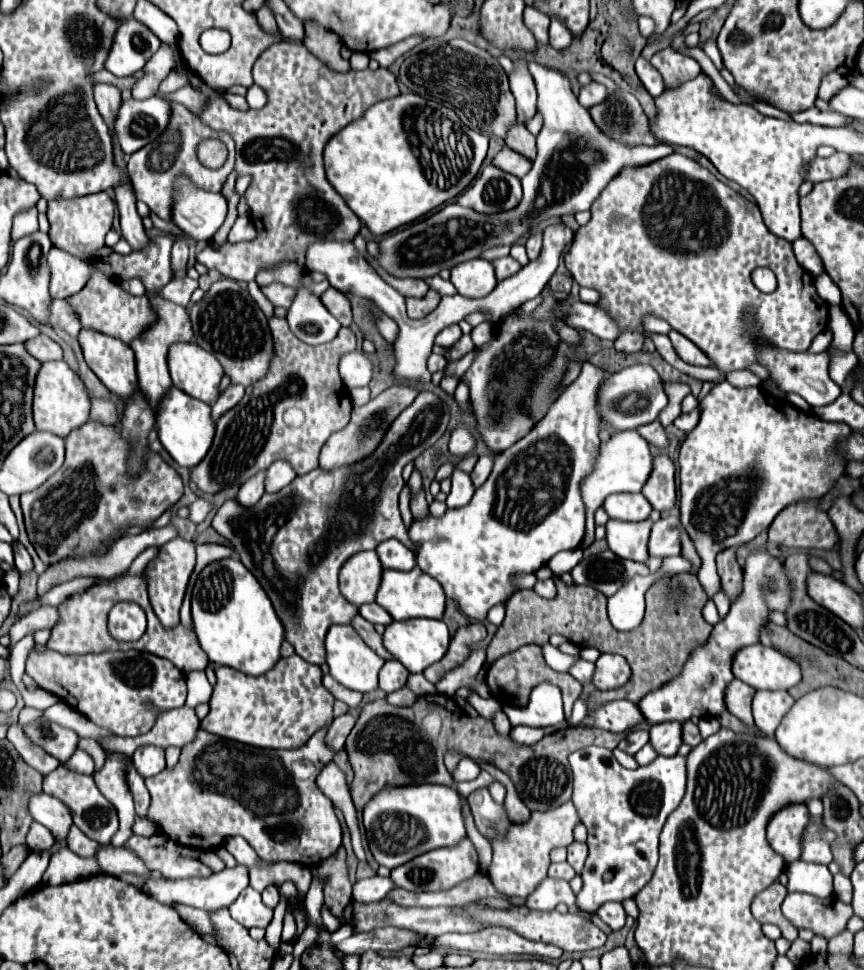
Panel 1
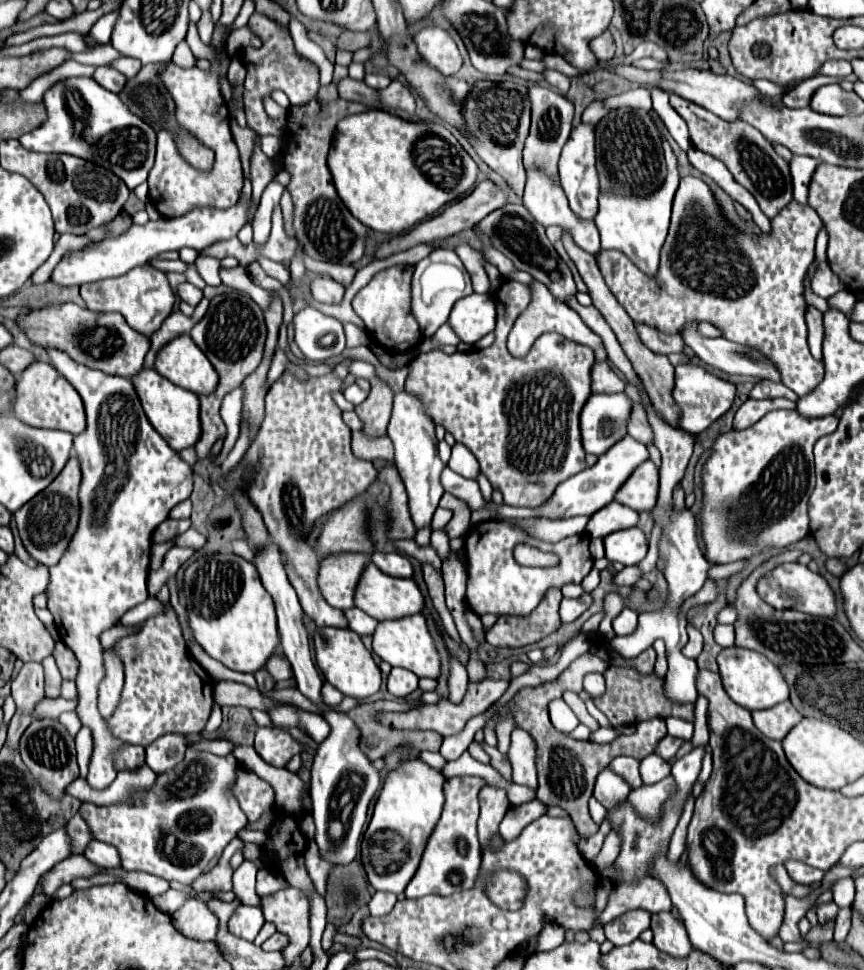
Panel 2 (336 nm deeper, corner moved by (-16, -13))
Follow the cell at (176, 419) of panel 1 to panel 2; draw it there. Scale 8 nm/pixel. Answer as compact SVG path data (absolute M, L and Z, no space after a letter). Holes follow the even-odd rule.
M140 369L138 377L130 377L136 395L140 397L140 403L144 407L144 413L150 421L150 425L166 439L166 443L174 451L182 451L186 447L196 445L200 439L200 401L198 395L192 395L190 391L170 383L166 377L158 375L154 369Z

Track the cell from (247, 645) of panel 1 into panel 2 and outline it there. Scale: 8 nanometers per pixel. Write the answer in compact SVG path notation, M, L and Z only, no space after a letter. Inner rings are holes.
M232 553L194 559L184 571L184 597L194 639L216 661L232 671L256 673L280 645L274 601L264 589L254 563Z

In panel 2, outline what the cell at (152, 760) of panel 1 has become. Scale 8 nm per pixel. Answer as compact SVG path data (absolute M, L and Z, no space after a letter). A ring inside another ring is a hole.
M166 733L164 737L158 737L156 741L152 741L152 745L146 747L146 765L156 773L170 771L184 759L186 747L188 741L184 735Z

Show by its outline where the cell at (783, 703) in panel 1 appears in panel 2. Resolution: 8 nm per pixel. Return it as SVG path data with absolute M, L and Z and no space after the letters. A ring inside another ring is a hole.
M790 701L778 703L770 709L764 711L754 711L752 713L752 721L754 725L768 737L768 739L776 739L782 741L784 735L788 735L788 731L800 723L802 715L794 709L794 705Z

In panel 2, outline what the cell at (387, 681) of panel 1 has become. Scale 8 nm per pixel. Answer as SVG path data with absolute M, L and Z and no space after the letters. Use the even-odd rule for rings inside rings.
M392 667L388 675L388 691L394 697L406 697L418 689L418 677L402 667Z

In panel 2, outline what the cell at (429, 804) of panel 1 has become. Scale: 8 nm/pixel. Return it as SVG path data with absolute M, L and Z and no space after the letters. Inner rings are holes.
M406 759L392 773L386 775L374 813L364 831L360 853L362 865L368 875L368 883L376 891L390 891L400 895L418 869L426 841L440 819L444 805L444 775L428 767L422 759Z

